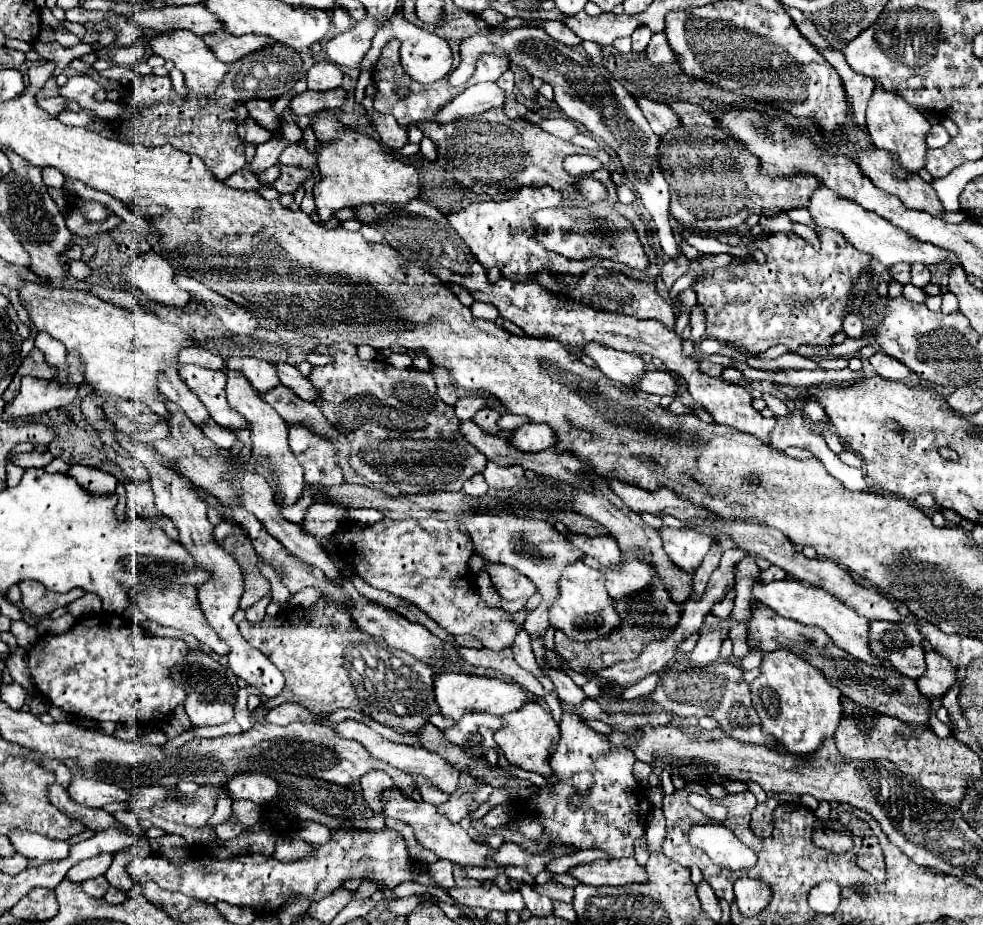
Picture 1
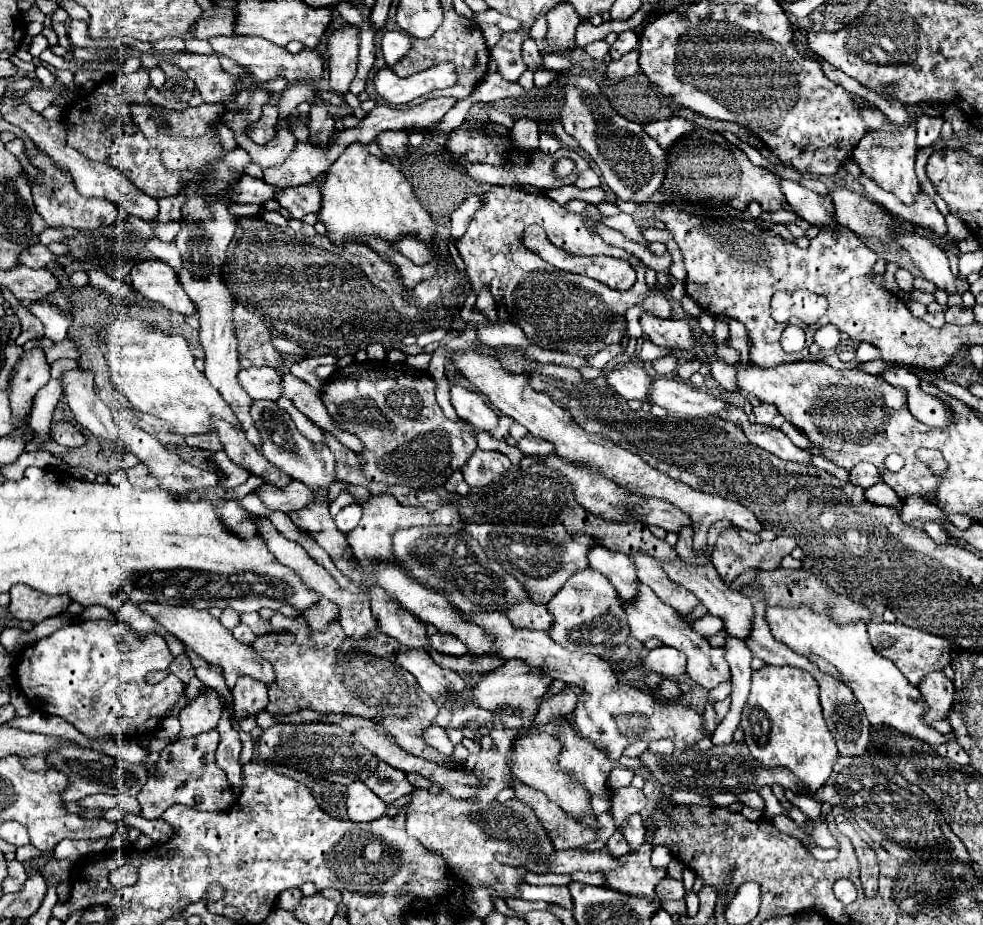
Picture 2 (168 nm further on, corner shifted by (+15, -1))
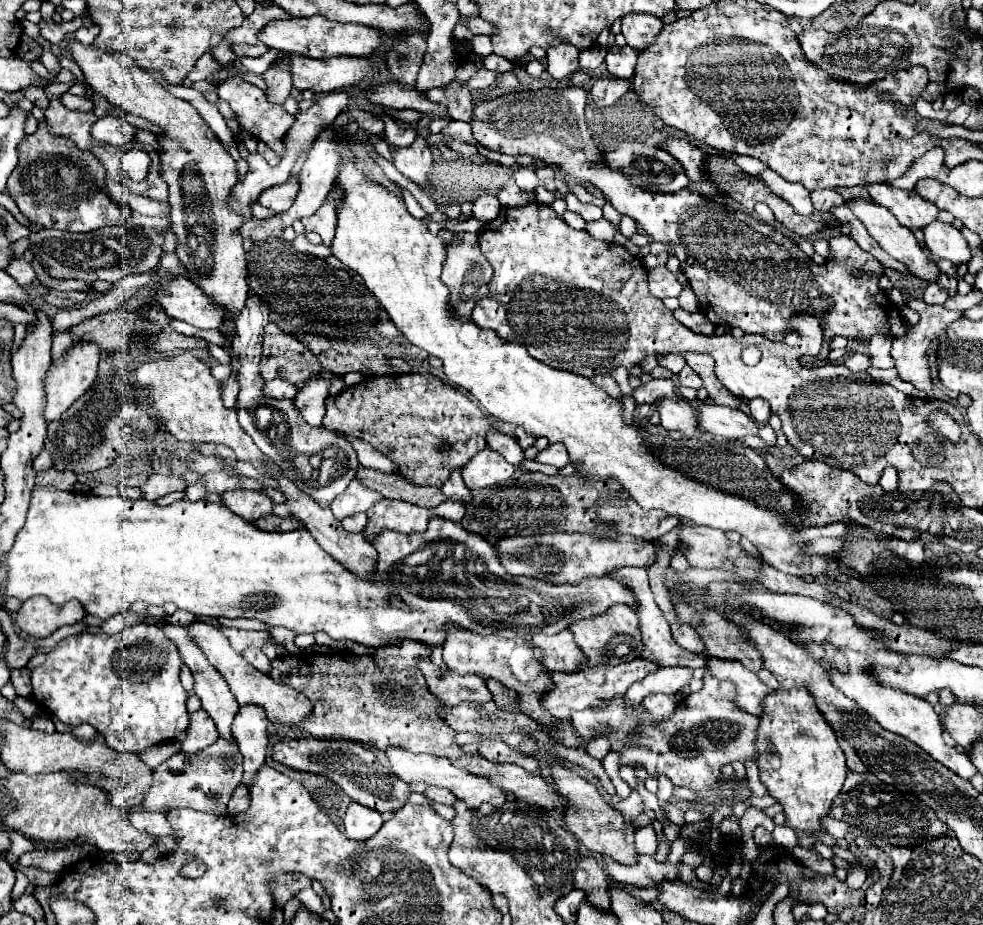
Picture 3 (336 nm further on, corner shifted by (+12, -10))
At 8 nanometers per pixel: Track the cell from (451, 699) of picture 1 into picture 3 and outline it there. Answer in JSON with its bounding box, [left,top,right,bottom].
[544,658,658,720]

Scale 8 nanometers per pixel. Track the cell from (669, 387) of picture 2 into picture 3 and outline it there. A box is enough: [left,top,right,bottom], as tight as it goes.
[698,404,760,440]

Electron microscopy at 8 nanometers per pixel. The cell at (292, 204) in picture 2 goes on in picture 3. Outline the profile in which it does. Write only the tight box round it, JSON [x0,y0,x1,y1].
[302,204,336,246]

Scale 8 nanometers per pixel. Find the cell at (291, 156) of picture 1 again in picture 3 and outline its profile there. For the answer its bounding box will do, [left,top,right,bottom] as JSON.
[258,180,298,214]

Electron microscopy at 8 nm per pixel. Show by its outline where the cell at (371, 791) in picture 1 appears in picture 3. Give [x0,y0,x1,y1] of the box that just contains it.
[342,802,382,840]

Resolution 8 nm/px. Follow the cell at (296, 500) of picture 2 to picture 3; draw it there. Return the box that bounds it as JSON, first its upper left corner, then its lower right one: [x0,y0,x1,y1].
[220,490,274,522]

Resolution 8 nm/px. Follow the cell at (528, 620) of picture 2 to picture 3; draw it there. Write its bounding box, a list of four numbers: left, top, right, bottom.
[532,630,586,672]

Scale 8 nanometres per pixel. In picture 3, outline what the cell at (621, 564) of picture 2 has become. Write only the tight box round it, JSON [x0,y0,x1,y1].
[630,570,710,670]

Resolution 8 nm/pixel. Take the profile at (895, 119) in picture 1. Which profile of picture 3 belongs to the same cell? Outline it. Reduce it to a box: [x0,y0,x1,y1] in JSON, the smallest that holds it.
[866,184,940,230]

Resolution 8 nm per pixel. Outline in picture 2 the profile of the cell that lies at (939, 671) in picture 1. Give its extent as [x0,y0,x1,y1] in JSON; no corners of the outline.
[917,671,955,723]

